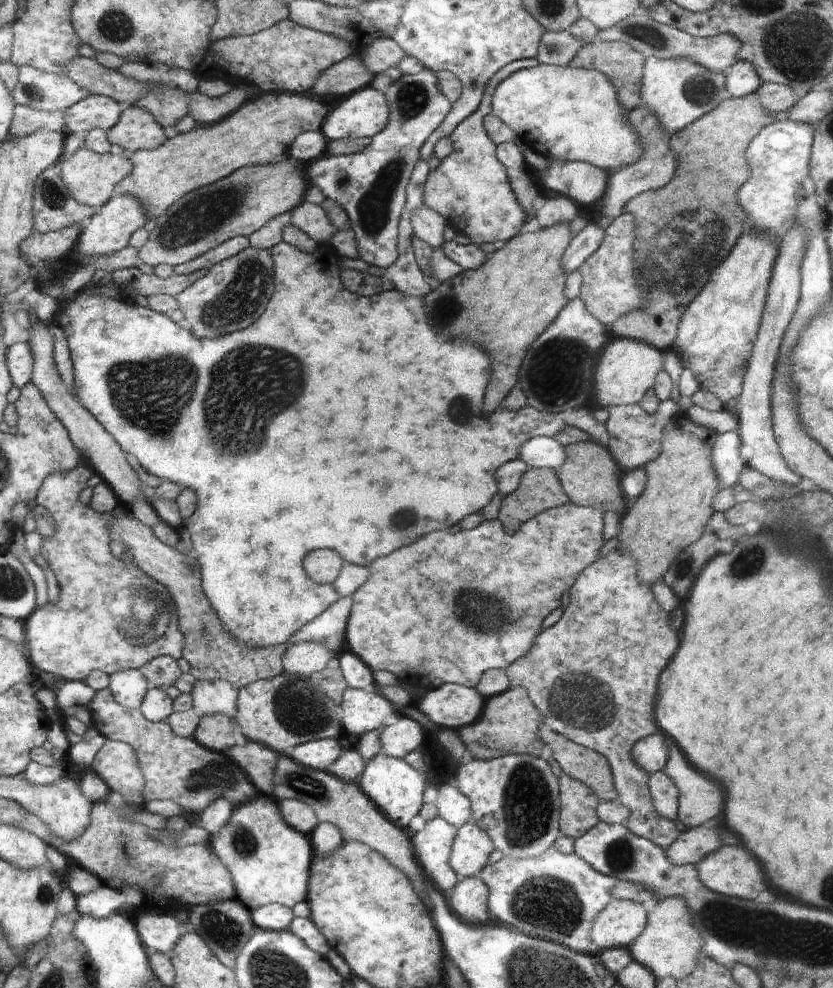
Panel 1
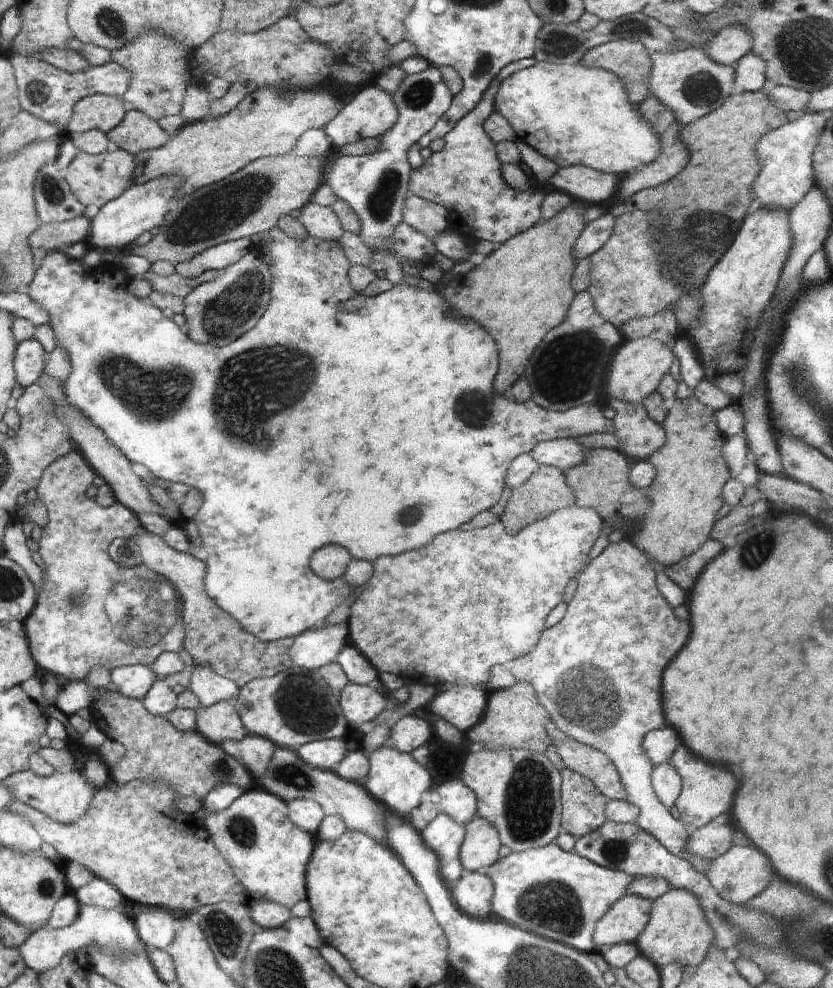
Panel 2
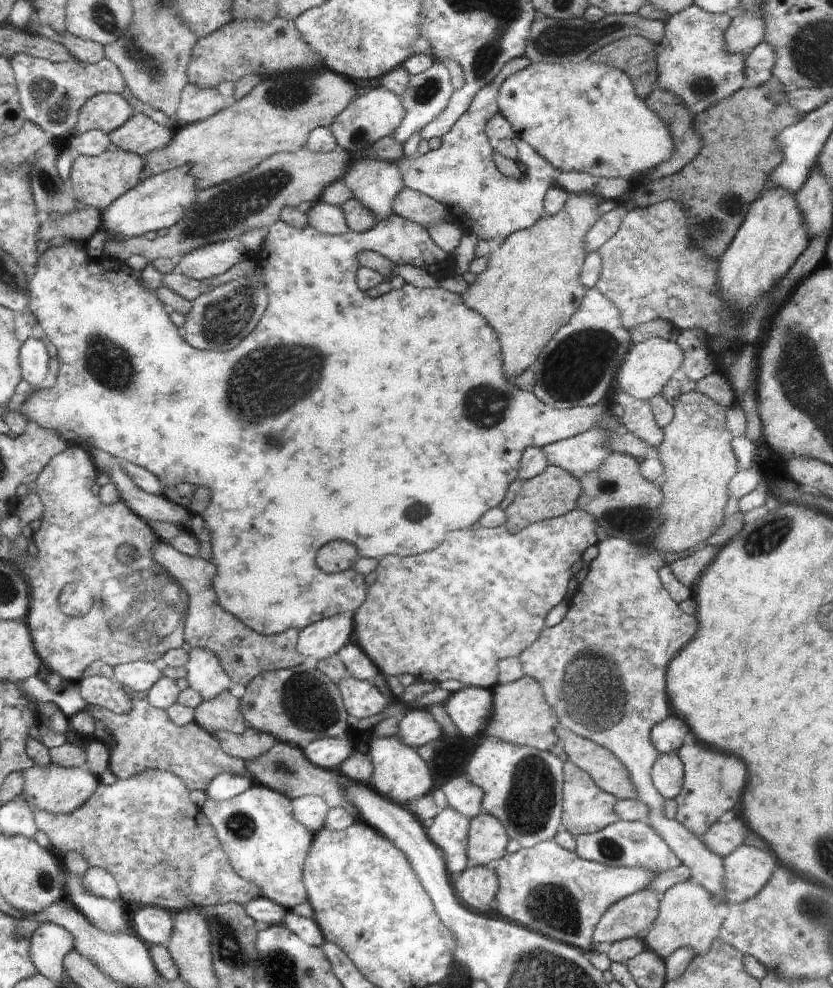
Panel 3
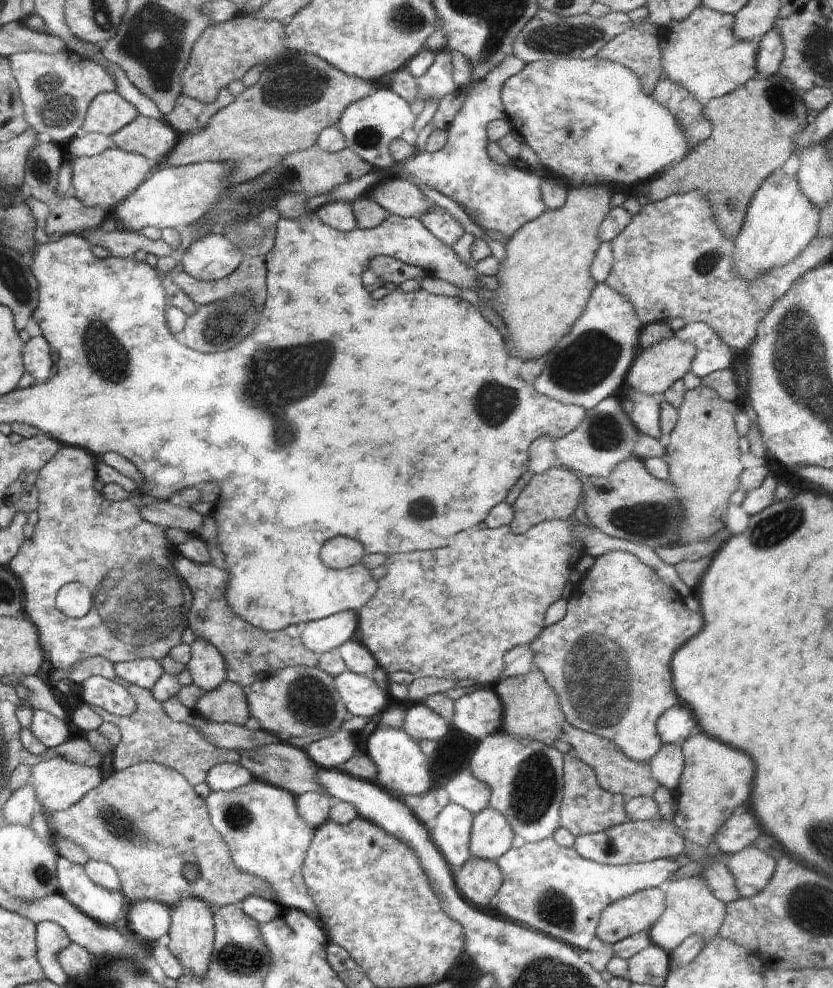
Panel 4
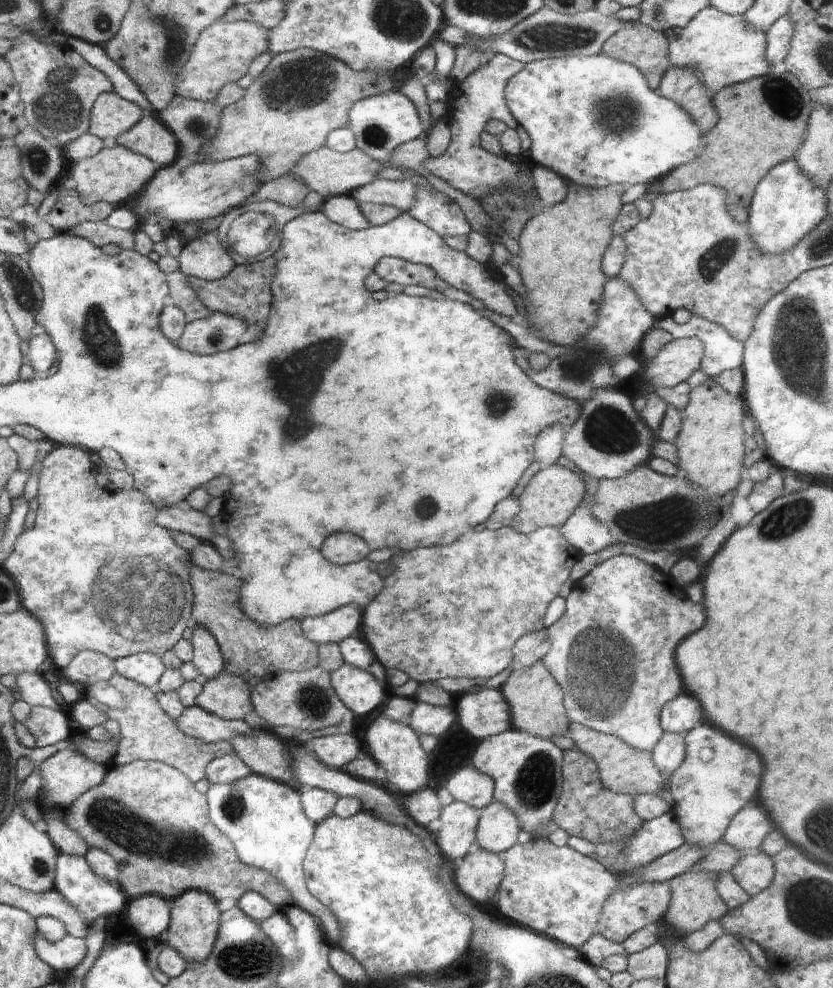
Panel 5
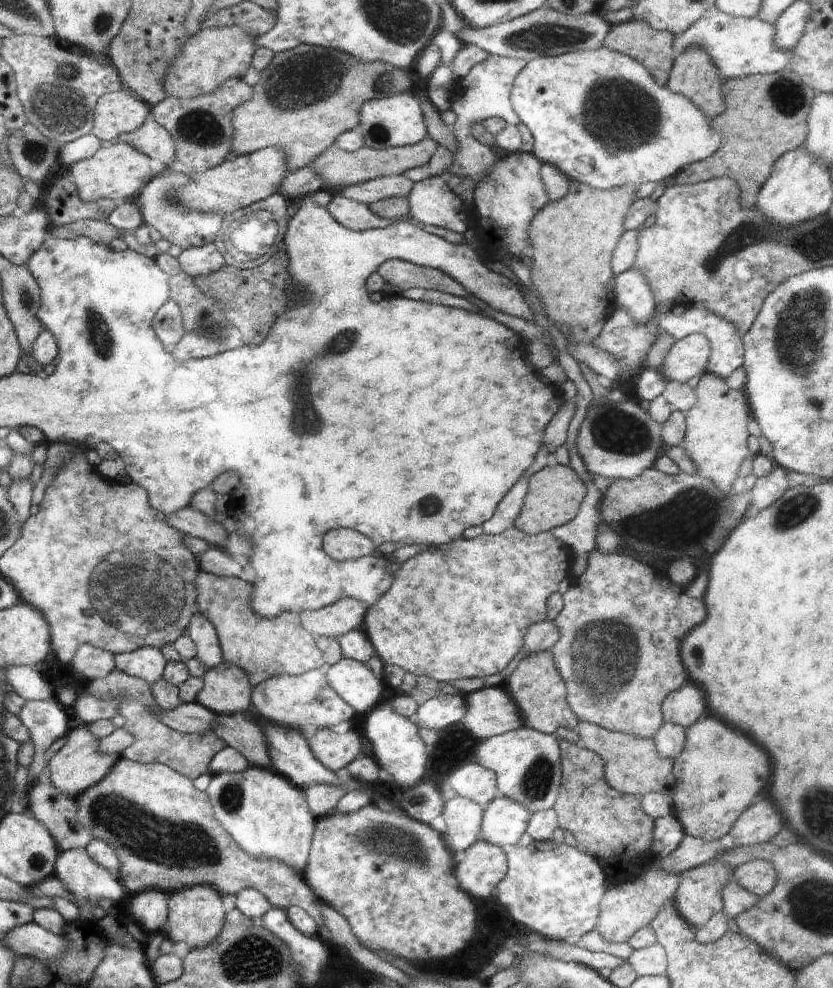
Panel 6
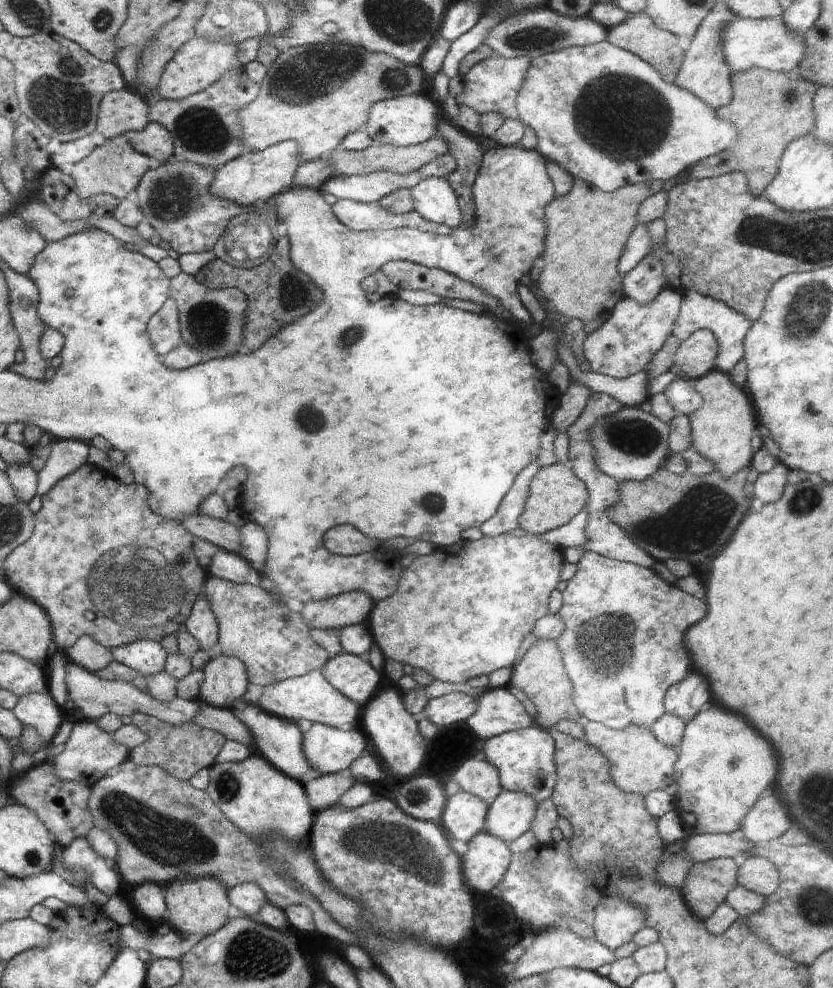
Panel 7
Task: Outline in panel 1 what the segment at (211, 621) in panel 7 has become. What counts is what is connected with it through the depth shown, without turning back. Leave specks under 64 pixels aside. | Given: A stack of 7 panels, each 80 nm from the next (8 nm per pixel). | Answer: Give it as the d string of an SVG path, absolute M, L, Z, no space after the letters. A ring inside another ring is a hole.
M196 680L191 692L193 710L201 717L222 713L234 721L238 693L234 685L225 680Z

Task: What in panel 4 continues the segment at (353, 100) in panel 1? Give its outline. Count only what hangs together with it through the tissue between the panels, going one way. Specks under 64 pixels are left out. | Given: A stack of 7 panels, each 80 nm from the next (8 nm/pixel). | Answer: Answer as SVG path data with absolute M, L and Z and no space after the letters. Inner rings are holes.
M389 88L376 90L371 96L366 96L353 104L350 104L336 124L342 138L346 138L346 149L352 150L354 154L362 158L374 168L387 169L390 172L408 177L405 172L391 156L388 146L392 140L401 138L406 130L414 128L418 115L411 110L410 102L403 100Z

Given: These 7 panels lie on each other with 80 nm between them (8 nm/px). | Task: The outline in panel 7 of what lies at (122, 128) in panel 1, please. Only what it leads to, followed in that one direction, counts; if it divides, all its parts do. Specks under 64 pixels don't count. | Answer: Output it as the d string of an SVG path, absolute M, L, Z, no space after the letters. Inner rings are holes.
M150 122L146 129L128 132L124 136L140 154L148 155L160 163L173 157L172 137L161 124Z

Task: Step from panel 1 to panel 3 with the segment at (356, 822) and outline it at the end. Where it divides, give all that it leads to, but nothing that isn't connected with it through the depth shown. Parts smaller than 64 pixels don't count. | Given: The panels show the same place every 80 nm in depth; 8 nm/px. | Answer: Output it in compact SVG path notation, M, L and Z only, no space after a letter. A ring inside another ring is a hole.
M278 742L262 756L254 760L246 760L245 764L249 775L256 778L256 782L284 794L291 801L297 797L318 795L326 802L328 808L344 808L354 816L355 821L361 820L357 808L354 808L344 796L344 786L338 782L337 771L328 771L308 762L299 747Z

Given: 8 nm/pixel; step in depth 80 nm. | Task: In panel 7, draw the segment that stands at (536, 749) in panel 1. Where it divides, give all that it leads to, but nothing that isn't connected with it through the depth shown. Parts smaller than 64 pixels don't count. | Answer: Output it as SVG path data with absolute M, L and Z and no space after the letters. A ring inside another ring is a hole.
M540 639L537 640L531 648L526 651L520 662L514 666L514 672L511 676L512 680L507 687L513 690L515 693L520 694L518 696L520 700L527 705L531 714L534 716L534 726L542 727L550 731L554 728L555 724L560 721L574 721L583 720L579 710L576 708L573 700L573 684L568 676L563 663L563 656L558 648L557 641L554 639Z

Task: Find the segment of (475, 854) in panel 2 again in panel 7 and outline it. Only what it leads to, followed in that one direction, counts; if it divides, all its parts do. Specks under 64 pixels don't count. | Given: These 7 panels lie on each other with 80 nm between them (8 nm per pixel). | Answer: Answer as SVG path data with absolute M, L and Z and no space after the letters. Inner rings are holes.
M502 790L489 804L486 831L494 837L516 840L531 828L537 811L537 800L520 791Z

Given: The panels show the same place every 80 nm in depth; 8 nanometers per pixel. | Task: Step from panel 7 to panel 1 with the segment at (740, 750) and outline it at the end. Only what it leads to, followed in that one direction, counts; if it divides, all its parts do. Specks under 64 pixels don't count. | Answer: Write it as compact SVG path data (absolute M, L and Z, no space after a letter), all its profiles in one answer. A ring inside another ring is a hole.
M669 740L667 745L669 746L669 757L664 770L679 790L676 817L690 828L703 825L704 822L716 818L716 816L722 812L722 806L724 806L724 792L722 792L722 788L718 790L718 784L716 784L712 778L708 778L708 776L700 774L696 768L692 768L692 766L684 760L684 754L680 752L680 748L678 748L674 742L670 742Z

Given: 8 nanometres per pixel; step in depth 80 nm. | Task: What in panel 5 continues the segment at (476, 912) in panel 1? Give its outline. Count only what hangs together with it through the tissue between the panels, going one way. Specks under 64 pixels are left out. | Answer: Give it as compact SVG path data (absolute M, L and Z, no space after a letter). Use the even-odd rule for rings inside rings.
M473 848L468 856L455 863L451 875L462 895L484 904L497 895L505 876L504 864L499 854Z

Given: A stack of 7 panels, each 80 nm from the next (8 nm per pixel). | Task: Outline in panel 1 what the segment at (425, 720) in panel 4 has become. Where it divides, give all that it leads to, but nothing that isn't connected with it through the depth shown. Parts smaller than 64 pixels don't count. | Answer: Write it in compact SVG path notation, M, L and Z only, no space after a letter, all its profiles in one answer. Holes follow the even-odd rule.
M400 716L396 724L382 730L380 753L391 757L404 758L409 752L420 748L426 740L426 729L414 719Z

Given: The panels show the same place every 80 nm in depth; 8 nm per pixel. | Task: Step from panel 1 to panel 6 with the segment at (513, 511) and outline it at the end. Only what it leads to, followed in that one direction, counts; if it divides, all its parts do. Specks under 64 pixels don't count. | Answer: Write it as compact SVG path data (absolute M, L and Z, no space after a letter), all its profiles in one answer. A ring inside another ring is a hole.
M557 463L555 466L542 468L533 474L528 480L528 491L524 496L522 512L518 514L513 526L524 534L536 535L571 522L578 514L578 508L586 497L586 486L582 478L575 463L566 465Z

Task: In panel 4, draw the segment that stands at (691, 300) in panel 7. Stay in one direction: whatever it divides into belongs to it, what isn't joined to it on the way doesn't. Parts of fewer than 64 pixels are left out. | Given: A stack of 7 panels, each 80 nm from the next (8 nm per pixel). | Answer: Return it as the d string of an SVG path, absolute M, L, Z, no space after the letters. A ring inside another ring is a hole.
M704 322L687 324L674 331L674 337L682 342L690 342L696 348L689 372L697 377L703 378L712 372L732 369L735 350L724 344L720 336Z

